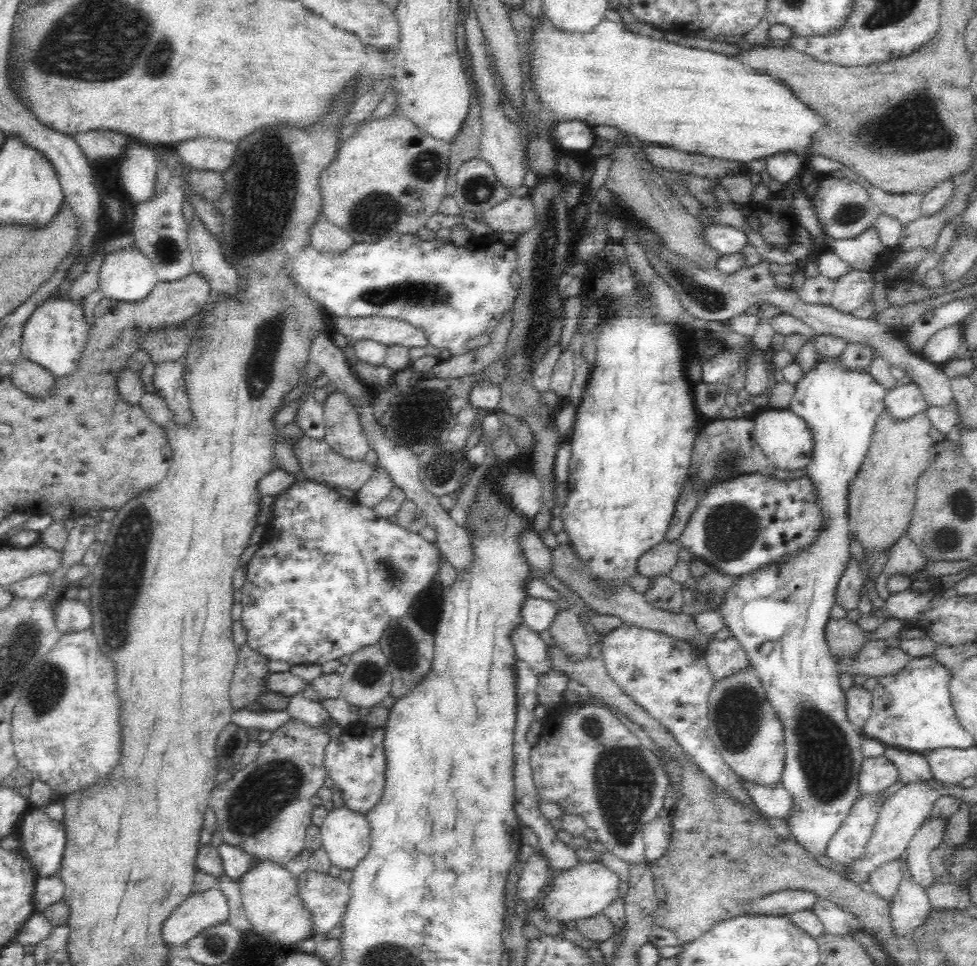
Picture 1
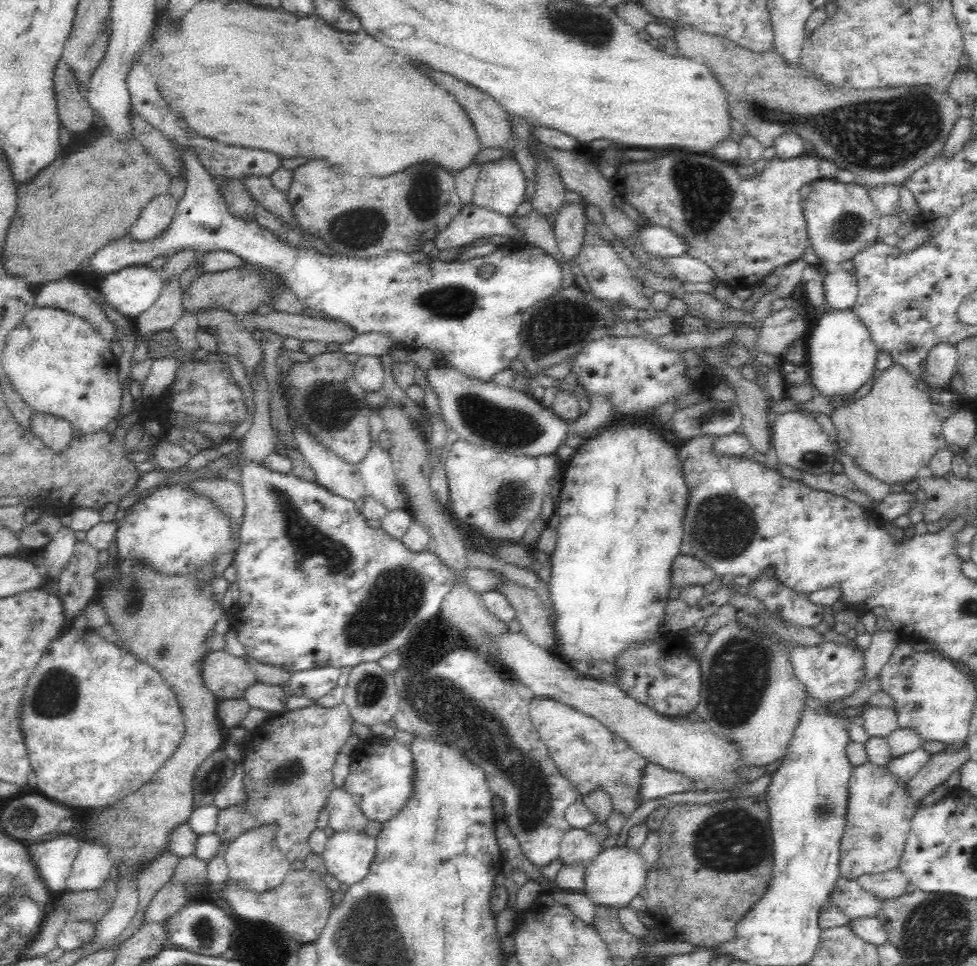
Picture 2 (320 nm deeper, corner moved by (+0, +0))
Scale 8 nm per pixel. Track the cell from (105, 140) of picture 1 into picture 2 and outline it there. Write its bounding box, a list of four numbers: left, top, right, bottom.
[52,59,96,135]

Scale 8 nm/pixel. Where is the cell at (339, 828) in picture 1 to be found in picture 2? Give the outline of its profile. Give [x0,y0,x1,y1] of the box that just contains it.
[321,831,377,887]

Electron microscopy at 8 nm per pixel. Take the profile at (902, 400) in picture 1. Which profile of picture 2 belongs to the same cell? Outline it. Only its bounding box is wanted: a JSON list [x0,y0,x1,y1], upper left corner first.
[920,342,958,390]

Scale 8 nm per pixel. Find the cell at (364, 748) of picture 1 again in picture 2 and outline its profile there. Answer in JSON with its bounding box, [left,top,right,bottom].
[343,736,415,823]

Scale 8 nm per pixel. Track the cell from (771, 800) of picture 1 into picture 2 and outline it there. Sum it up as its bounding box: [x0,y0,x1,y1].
[636,763,692,806]

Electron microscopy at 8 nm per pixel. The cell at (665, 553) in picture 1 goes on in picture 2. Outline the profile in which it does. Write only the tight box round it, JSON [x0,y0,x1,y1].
[671,555,716,587]

